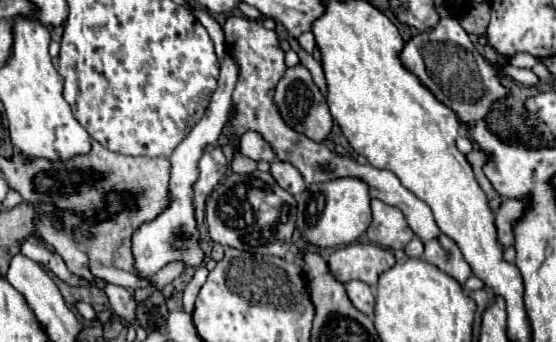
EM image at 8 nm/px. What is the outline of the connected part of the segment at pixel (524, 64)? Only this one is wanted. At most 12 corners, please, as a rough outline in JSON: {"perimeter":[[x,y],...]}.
{"perimeter":[[526,52],[514,54],[510,64],[516,68],[532,68],[536,58]]}

